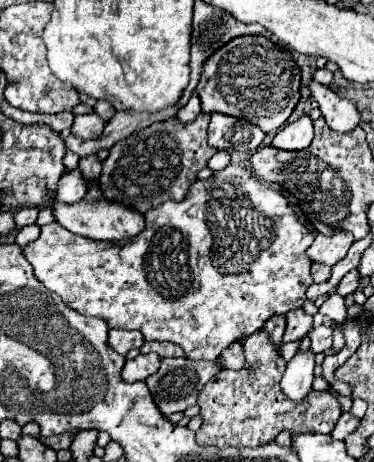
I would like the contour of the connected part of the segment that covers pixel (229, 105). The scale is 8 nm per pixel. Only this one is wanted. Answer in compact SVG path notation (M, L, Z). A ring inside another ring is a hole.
M238 36L202 64L196 94L202 100L202 112L228 114L256 124L264 132L276 132L300 98L300 70L292 54L266 36Z

